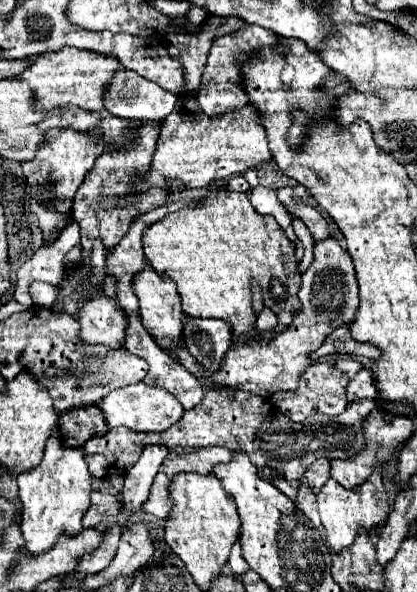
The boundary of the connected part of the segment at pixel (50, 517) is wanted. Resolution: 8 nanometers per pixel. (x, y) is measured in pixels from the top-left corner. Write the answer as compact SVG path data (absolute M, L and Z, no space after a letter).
M53 434L47 440L43 462L27 472L17 476L19 498L23 502L23 520L21 534L25 544L21 550L29 556L41 556L49 552L57 540L65 536L77 536L83 532L81 518L89 510L91 500L91 474L87 462L83 460L83 450L67 450L63 448L59 434Z

